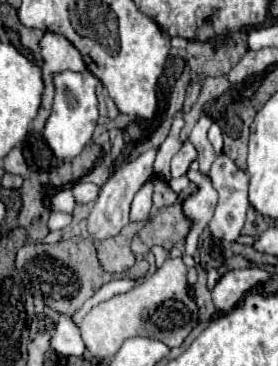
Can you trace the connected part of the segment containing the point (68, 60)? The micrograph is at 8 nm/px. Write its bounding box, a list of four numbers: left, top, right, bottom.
[33,33,85,131]

